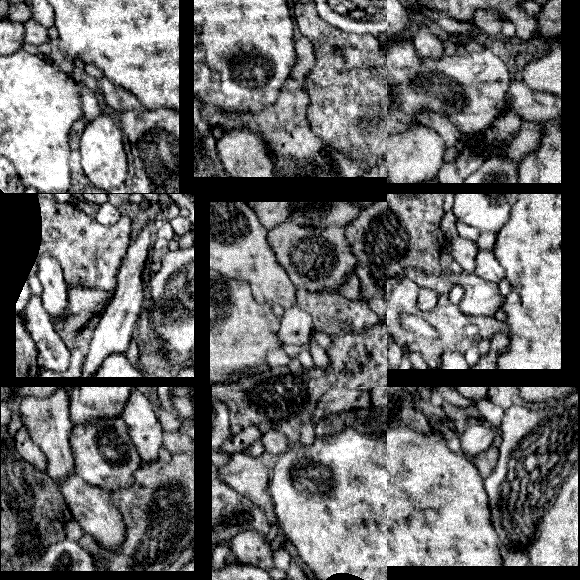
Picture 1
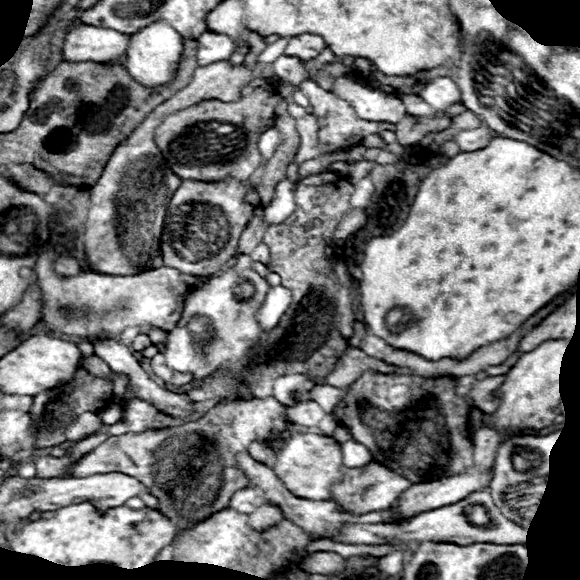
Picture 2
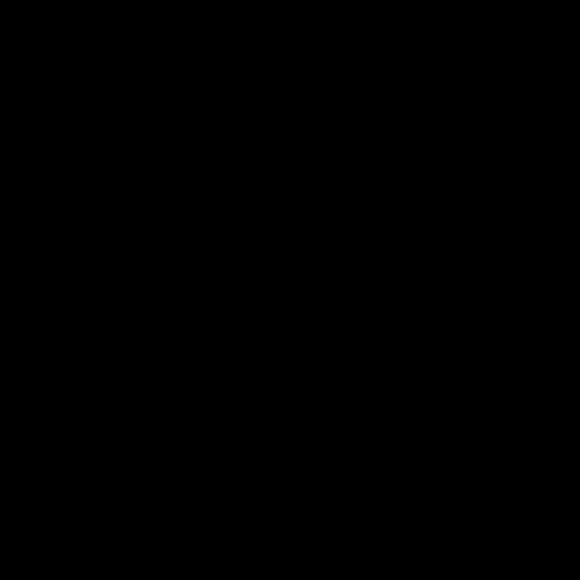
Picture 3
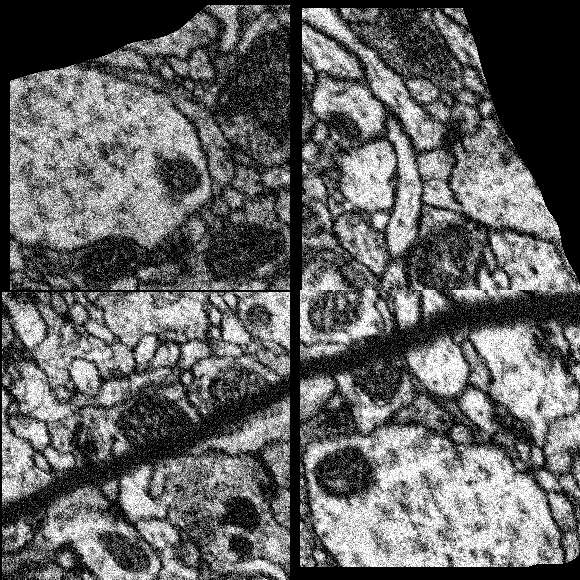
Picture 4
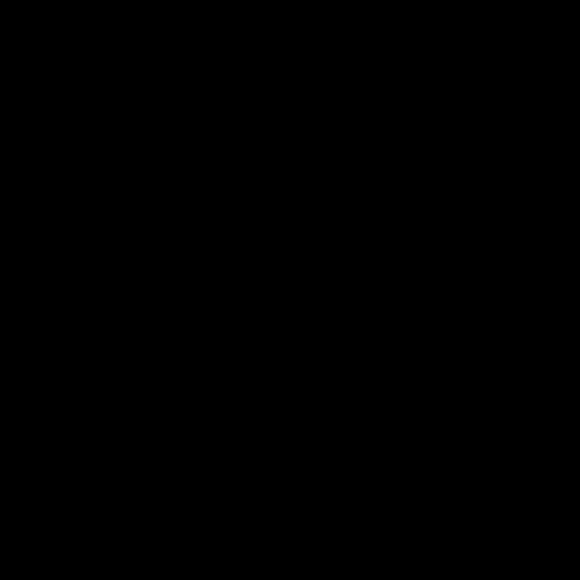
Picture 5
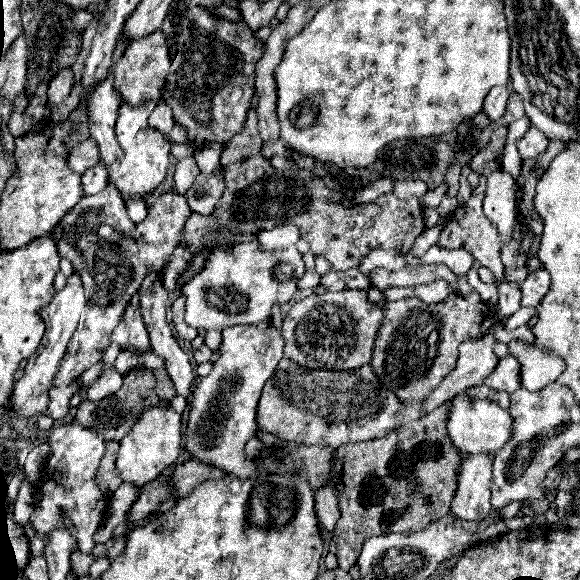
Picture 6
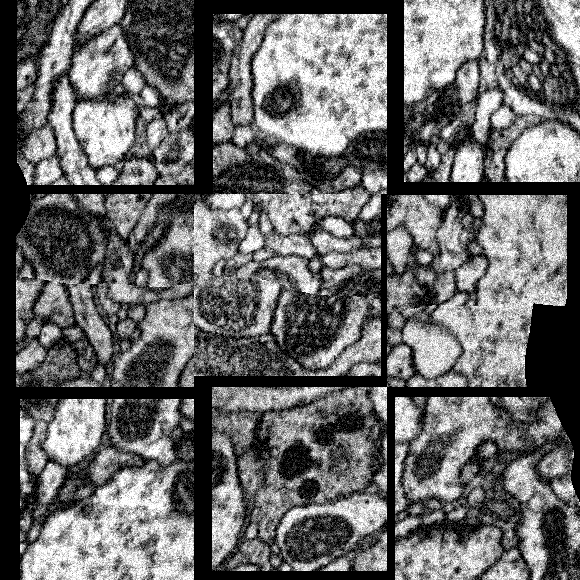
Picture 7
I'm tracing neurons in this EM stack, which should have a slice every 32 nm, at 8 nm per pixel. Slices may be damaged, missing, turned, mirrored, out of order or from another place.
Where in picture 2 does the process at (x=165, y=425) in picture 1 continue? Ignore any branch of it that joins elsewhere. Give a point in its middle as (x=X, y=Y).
(x=306, y=414)

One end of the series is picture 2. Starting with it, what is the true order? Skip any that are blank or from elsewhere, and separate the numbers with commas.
2, 6, 7, 4, 1

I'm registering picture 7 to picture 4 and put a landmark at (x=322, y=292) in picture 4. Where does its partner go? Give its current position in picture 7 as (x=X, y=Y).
(x=190, y=251)

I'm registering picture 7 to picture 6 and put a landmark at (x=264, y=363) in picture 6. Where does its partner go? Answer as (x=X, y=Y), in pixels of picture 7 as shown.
(x=188, y=339)

